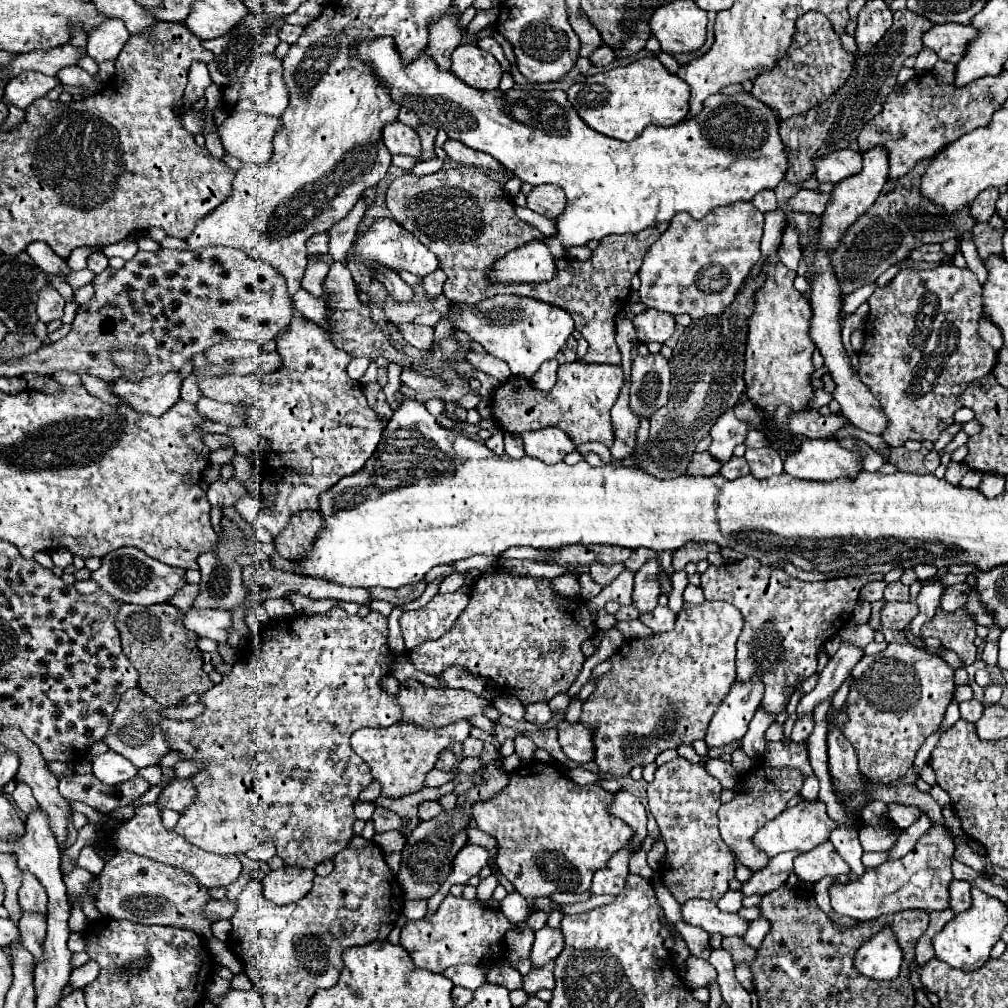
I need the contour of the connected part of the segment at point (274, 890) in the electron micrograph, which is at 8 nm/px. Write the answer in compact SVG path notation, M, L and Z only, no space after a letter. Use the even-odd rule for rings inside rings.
M280 867L276 871L270 871L262 885L264 885L264 895L268 901L276 905L288 905L298 899L302 899L310 887L312 887L314 871L312 869L302 869L302 867Z

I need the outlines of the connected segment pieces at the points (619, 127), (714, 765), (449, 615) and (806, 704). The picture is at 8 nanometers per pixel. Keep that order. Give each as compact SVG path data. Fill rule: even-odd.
M654 55L636 59L624 67L586 75L566 93L568 101L588 127L620 141L636 139L648 125L676 125L686 119L690 109L688 83L678 75L668 73L668 69Z
M710 759L710 761L706 761L704 767L706 767L706 771L710 775L714 775L722 783L724 789L734 789L736 787L738 775L736 775L736 771L734 771L734 767L730 763L726 763L722 759Z
M462 587L454 593L436 595L428 605L416 611L408 611L400 617L400 629L406 643L406 649L412 651L424 641L442 637L458 619L458 615L468 605L468 587Z
M842 641L840 643L840 649L836 651L836 655L828 661L828 665L824 667L824 671L820 673L820 679L818 679L816 689L810 691L810 693L806 693L800 699L798 709L796 709L798 717L812 713L814 707L820 701L832 697L840 689L840 685L848 679L852 667L862 659L862 655L864 655L864 649L862 647L856 647L856 645L848 643L848 641Z

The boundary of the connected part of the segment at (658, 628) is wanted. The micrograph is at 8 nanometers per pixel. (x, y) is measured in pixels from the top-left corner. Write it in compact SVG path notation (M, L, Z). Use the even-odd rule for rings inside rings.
M658 605L654 611L650 611L646 615L640 615L640 621L646 627L650 627L654 633L662 633L662 631L672 631L674 629L676 615L668 607Z

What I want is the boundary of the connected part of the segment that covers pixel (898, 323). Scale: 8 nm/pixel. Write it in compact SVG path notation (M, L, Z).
M942 263L936 269L928 269L928 271L914 271L914 269L902 269L888 287L884 289L876 289L872 293L872 297L868 299L870 305L870 315L866 321L866 329L864 329L864 349L860 351L858 359L860 359L860 381L874 393L874 397L880 401L886 417L888 417L888 427L884 431L884 441L890 443L890 447L902 447L908 439L914 441L936 441L938 435L954 423L954 413L962 407L962 403L958 401L958 397L962 395L962 391L976 379L990 375L996 361L998 361L998 351L994 351L994 347L990 347L988 343L982 343L982 339L978 337L978 317L982 315L982 285L978 283L976 275L970 269L960 269L952 263Z

